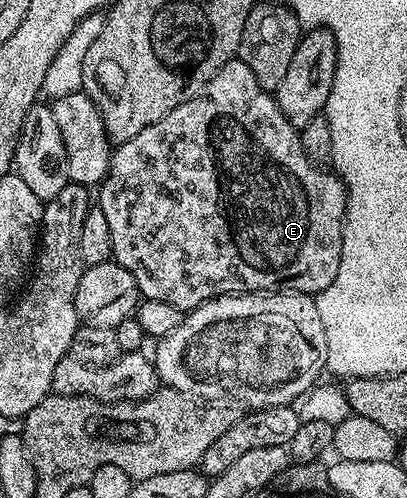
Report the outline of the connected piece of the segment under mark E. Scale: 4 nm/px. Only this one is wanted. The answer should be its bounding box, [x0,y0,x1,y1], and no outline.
[99,59,345,311]

